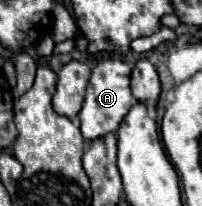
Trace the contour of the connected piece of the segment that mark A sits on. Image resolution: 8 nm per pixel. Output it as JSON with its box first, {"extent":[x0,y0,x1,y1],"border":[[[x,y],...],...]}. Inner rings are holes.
{"extent":[79,56,135,140],"border":[[[117,56],[101,58],[95,64],[95,68],[91,70],[85,102],[83,102],[83,108],[79,112],[81,132],[87,140],[95,140],[99,136],[105,136],[107,132],[115,132],[119,128],[123,116],[135,104],[135,98],[133,98],[131,88],[129,88],[129,76],[131,76],[131,66]]]}

